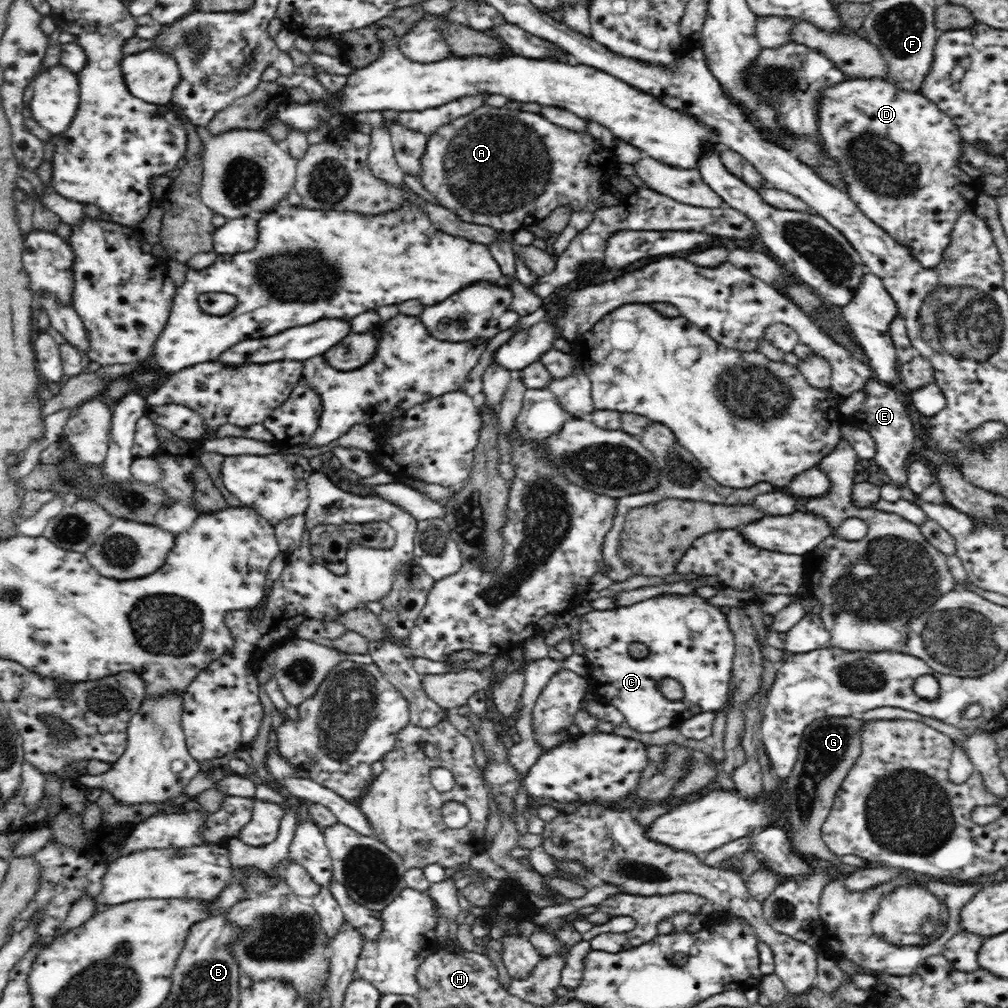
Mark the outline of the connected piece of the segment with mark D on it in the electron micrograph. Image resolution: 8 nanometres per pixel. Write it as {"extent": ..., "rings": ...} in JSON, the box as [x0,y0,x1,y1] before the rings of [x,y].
{"extent":[816,78,983,268],"rings":[[[847,78],[834,84],[834,86],[824,86],[818,92],[816,98],[816,117],[818,117],[818,131],[825,150],[830,153],[832,159],[836,159],[841,168],[841,175],[847,184],[847,193],[856,203],[856,206],[878,226],[882,227],[896,242],[906,246],[912,256],[918,260],[924,268],[934,268],[942,260],[944,249],[951,242],[951,232],[960,210],[966,206],[974,206],[977,196],[983,192],[983,179],[970,176],[962,169],[958,169],[957,159],[960,153],[960,138],[962,137],[958,127],[954,124],[952,117],[944,114],[932,101],[928,100],[920,92],[908,93],[897,89],[890,80],[881,78],[852,79]]]}

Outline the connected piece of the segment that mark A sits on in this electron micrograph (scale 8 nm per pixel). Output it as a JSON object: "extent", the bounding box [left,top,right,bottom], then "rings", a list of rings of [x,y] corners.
{"extent":[417,105,619,234],"rings":[[[482,105],[480,108],[474,110],[474,112],[470,112],[466,116],[460,116],[460,118],[452,120],[452,122],[448,122],[448,124],[442,124],[438,130],[434,130],[428,136],[426,148],[424,148],[424,152],[422,152],[420,158],[421,171],[417,175],[418,180],[422,187],[433,196],[436,204],[449,208],[460,217],[460,220],[466,223],[484,225],[511,234],[514,234],[517,230],[527,229],[529,226],[536,225],[542,222],[542,220],[546,220],[558,207],[570,208],[571,214],[586,211],[586,213],[592,213],[592,216],[596,211],[607,209],[610,206],[603,204],[603,196],[609,191],[611,186],[610,178],[614,174],[618,174],[617,169],[619,168],[619,163],[611,159],[603,144],[588,132],[578,132],[577,130],[558,126],[548,121],[548,119],[539,113],[522,111],[521,109],[512,110],[507,107],[496,108],[488,105]]]}

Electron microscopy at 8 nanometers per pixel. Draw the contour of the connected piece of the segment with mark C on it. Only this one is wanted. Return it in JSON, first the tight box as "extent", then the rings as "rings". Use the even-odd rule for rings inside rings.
{"extent":[579,594,735,732],"rings":[[[692,594],[680,595],[679,597],[676,597],[676,595],[662,597],[662,595],[660,595],[659,597],[648,598],[648,600],[643,600],[642,602],[637,602],[627,607],[616,607],[603,611],[593,610],[581,616],[579,636],[579,642],[585,650],[583,656],[588,658],[587,662],[590,664],[591,672],[589,677],[592,682],[591,692],[594,698],[604,705],[617,708],[622,715],[624,715],[627,726],[630,726],[632,730],[637,730],[638,732],[656,732],[656,730],[660,730],[660,728],[680,727],[680,724],[693,716],[708,711],[716,713],[719,710],[726,709],[728,706],[730,692],[732,691],[732,658],[734,656],[735,641],[732,636],[732,631],[728,628],[728,621],[726,620],[726,615],[724,615],[723,608],[715,607],[706,602],[706,599]],[[632,642],[640,642],[648,646],[648,655],[642,660],[634,659],[630,656],[628,653],[628,645],[632,644]],[[660,678],[676,678],[678,682],[681,682],[684,688],[683,698],[675,701],[666,699],[656,687],[656,682],[658,682]]]}

